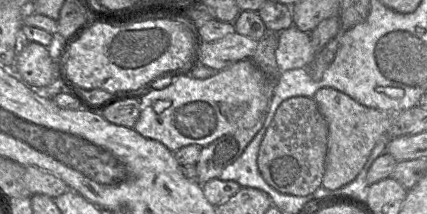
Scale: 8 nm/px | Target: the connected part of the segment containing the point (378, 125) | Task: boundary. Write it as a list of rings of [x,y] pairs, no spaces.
[[[330,87],[318,90],[313,99],[316,101],[328,125],[326,166],[322,179],[322,186],[329,190],[336,190],[346,186],[357,177],[366,164],[377,142],[387,135],[387,131],[394,120],[394,114],[400,112],[387,112],[366,107],[356,102],[345,93]]]

